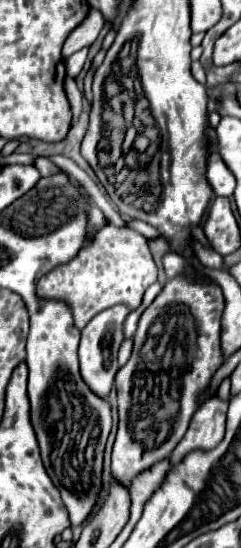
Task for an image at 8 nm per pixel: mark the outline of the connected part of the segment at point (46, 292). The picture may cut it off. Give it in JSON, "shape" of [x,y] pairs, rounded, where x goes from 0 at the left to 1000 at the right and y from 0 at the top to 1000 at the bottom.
{"shape":[[[436,411],[369,447],[336,451],[311,473],[295,473],[261,487],[228,487],[228,495],[203,495],[195,502],[178,502],[178,509],[162,509],[154,542],[278,553],[320,600],[344,600],[402,571],[444,560],[527,557],[544,568],[560,568],[585,557],[593,535],[643,513],[651,487],[618,462],[610,436],[568,422]]]}

